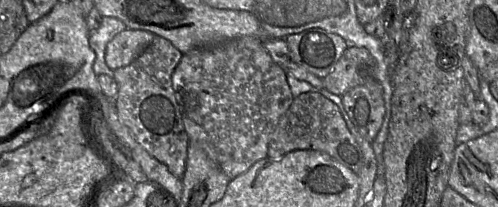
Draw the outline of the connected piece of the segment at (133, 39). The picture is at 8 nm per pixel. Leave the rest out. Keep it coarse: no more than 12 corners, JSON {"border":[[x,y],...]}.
{"border":[[125,29],[107,45],[116,70],[132,63],[155,34]]}

